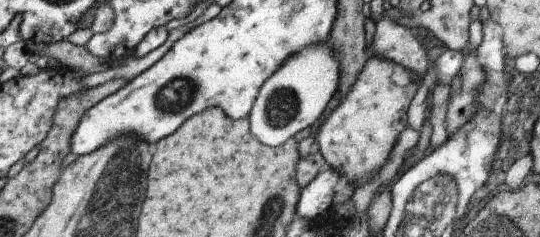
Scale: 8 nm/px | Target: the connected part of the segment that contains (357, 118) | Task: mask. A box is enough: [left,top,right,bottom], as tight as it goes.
[314,17,418,187]

